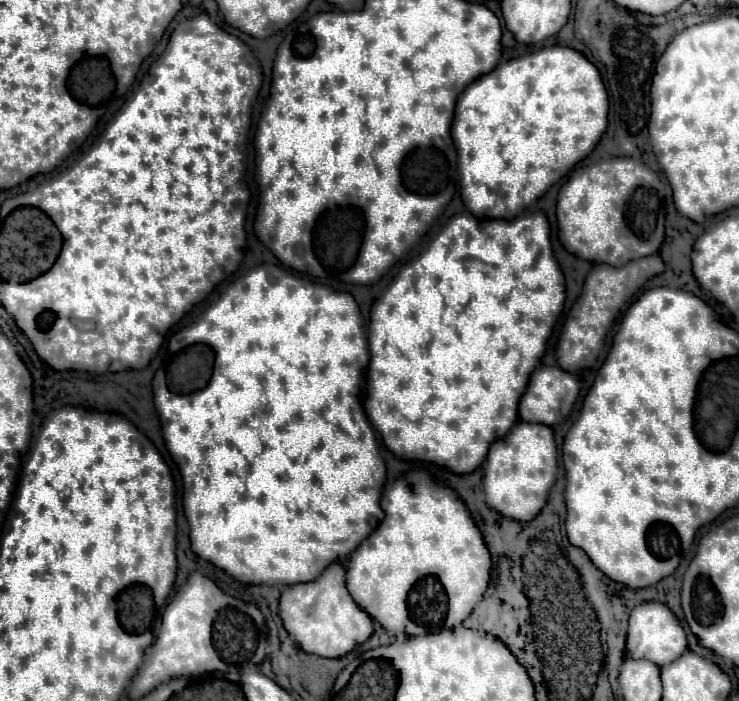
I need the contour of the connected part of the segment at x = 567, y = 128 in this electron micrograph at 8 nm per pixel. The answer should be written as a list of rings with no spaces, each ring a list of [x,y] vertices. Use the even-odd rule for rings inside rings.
[[[550,45],[544,47],[532,55],[524,55],[520,59],[508,61],[504,65],[498,65],[494,71],[490,71],[488,75],[482,75],[480,79],[476,79],[474,83],[470,83],[462,95],[458,97],[456,103],[456,117],[452,123],[452,139],[456,143],[458,149],[458,165],[460,165],[460,175],[462,175],[462,199],[468,207],[470,213],[474,213],[480,219],[512,219],[522,207],[528,207],[532,201],[536,201],[538,197],[542,197],[556,181],[560,181],[578,161],[582,161],[586,155],[590,155],[596,147],[596,143],[600,141],[600,137],[604,135],[606,127],[608,127],[608,91],[604,87],[600,69],[590,63],[580,51],[572,49],[572,47],[562,47],[562,45]]]

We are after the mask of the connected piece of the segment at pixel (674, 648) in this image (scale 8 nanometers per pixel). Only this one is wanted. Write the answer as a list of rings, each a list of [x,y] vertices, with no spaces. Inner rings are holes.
[[[648,601],[632,609],[630,613],[630,627],[628,627],[628,641],[626,641],[628,657],[632,659],[648,659],[656,665],[666,665],[678,659],[688,649],[688,639],[684,627],[680,627],[680,621],[676,615],[660,601]]]

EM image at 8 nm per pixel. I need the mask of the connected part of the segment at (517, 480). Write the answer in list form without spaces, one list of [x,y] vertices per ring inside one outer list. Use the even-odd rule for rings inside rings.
[[[518,421],[510,429],[510,433],[492,443],[488,451],[488,459],[484,463],[486,503],[510,519],[516,521],[534,519],[544,507],[548,491],[554,485],[556,467],[558,457],[552,427],[542,423]]]

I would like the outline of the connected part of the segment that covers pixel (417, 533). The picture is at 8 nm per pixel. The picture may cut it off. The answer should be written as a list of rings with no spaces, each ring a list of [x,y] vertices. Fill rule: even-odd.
[[[422,467],[412,469],[406,477],[396,479],[396,483],[382,495],[380,505],[386,515],[384,521],[370,537],[366,537],[358,545],[356,559],[354,553],[348,559],[346,587],[350,595],[392,635],[406,633],[412,637],[442,629],[454,629],[472,613],[474,605],[482,599],[490,581],[492,567],[490,551],[468,507],[452,487],[438,483],[436,477]]]

